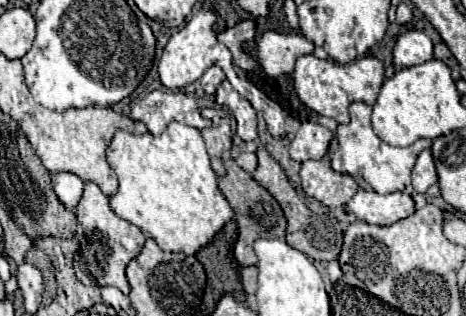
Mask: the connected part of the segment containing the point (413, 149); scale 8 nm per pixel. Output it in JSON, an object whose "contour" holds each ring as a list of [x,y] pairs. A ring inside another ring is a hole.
{"contour":[[[352,102],[350,104],[350,124],[338,126],[336,136],[340,142],[342,168],[350,176],[362,176],[378,194],[390,194],[396,190],[404,190],[410,184],[410,172],[414,168],[418,155],[422,150],[430,148],[432,141],[418,139],[406,147],[388,146],[374,134],[370,126],[370,112],[372,112],[372,106],[368,106],[366,102]]]}

